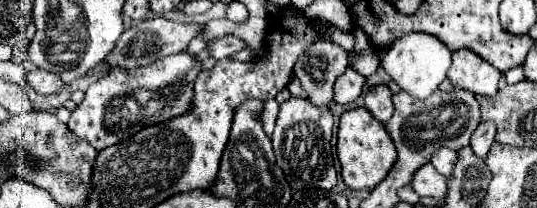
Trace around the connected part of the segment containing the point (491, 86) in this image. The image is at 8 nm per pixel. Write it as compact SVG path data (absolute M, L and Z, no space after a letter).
M462 48L452 56L448 78L456 88L464 88L482 96L494 96L498 92L498 80L502 78L502 72L476 56L476 52Z

